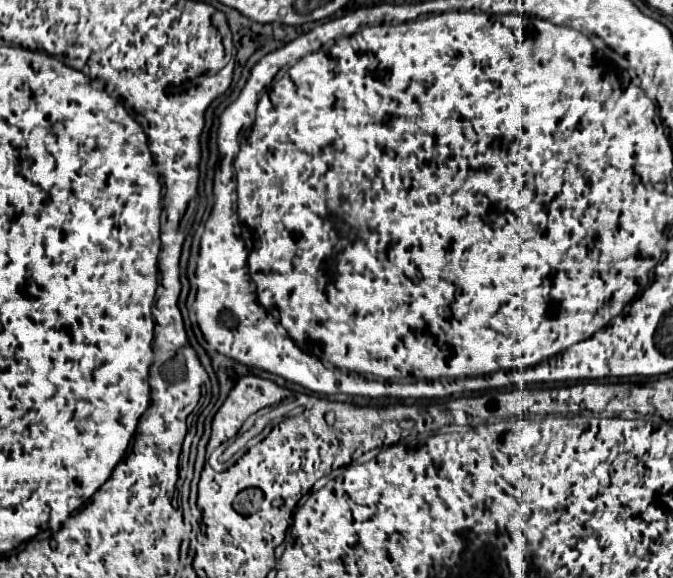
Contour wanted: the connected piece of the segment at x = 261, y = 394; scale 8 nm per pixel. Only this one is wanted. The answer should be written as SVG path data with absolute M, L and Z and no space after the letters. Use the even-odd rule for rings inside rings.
M248 374L248 376L240 378L240 380L236 382L236 386L230 390L226 402L222 404L222 408L216 412L212 420L211 436L206 447L207 454L216 450L220 444L228 442L230 438L234 440L234 437L236 439L239 435L249 431L254 426L256 420L264 416L264 408L266 408L266 406L274 406L274 404L282 402L288 394L290 394L290 390L278 386L276 382L272 382L272 380L268 380L268 378L260 378L260 376L254 376L254 374ZM242 418L248 419L242 423Z

